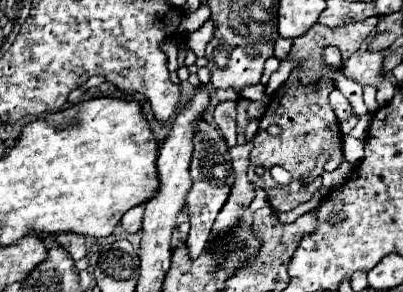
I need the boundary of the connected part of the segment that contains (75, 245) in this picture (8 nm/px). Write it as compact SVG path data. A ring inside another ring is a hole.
M60 233L56 237L56 241L72 253L74 261L86 257L86 245L84 245L84 237L82 235L78 235L78 233Z

